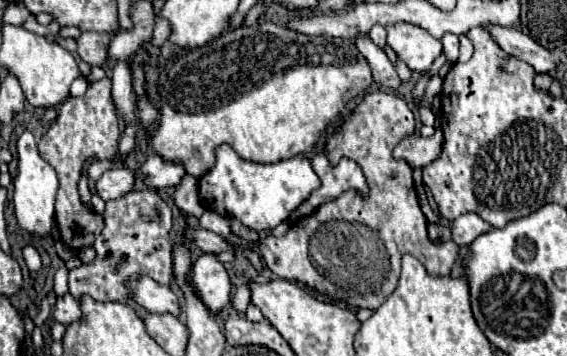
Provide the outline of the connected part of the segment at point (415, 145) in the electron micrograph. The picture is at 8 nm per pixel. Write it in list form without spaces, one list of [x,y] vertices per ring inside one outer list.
[[[435,128],[435,134],[429,138],[423,138],[419,134],[413,134],[411,138],[403,140],[395,150],[395,158],[405,158],[413,168],[425,168],[425,164],[431,164],[441,154],[441,128]]]

